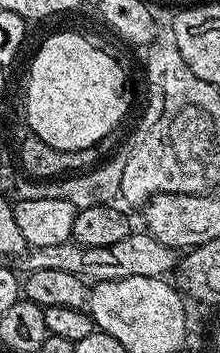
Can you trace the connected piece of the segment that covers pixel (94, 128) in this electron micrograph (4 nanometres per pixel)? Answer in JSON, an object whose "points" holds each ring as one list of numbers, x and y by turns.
{"points":[[63,31,60,35,51,35,39,47,39,52,35,55,35,60,31,63,31,76,27,79,27,123,30,134,41,137,41,141,45,141,49,145,53,145,53,149,65,149,72,151,73,149,85,149,86,147,94,147,102,144,103,138,118,125,127,115,127,79,123,76,123,67,110,55,107,51,102,51,99,47,94,47,89,40,83,35,74,35,71,31]]}

